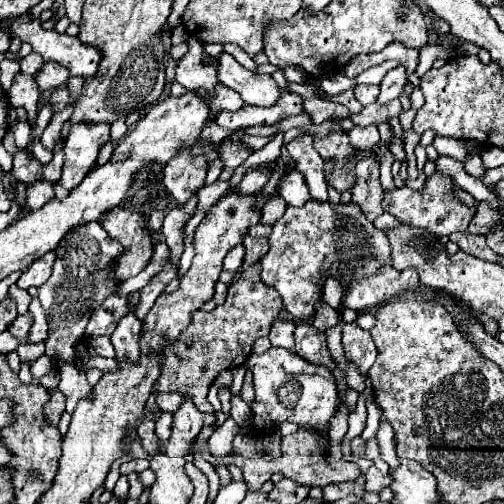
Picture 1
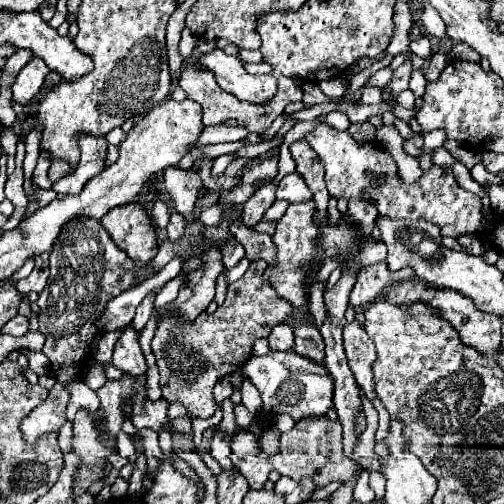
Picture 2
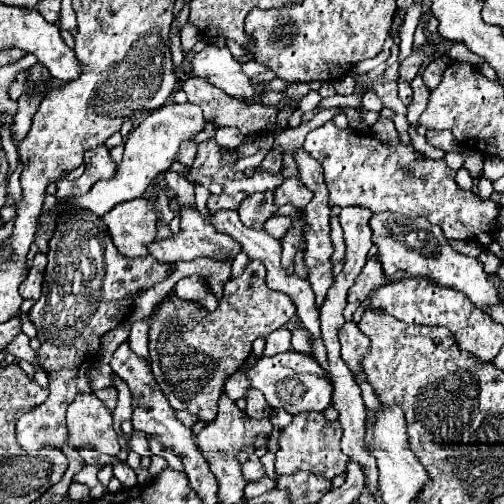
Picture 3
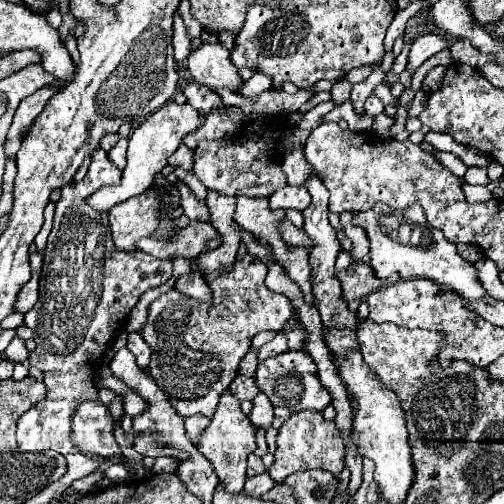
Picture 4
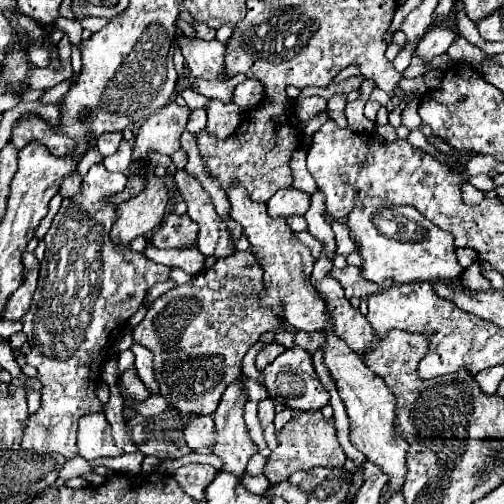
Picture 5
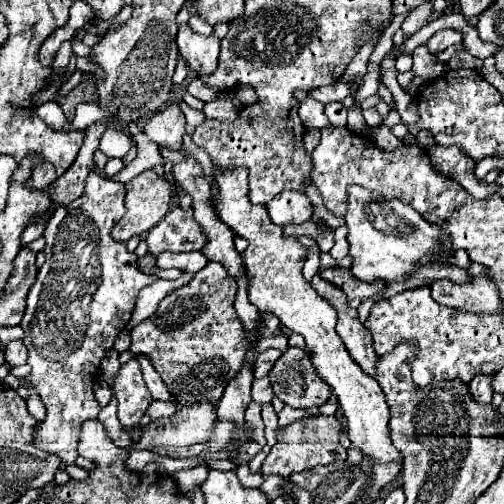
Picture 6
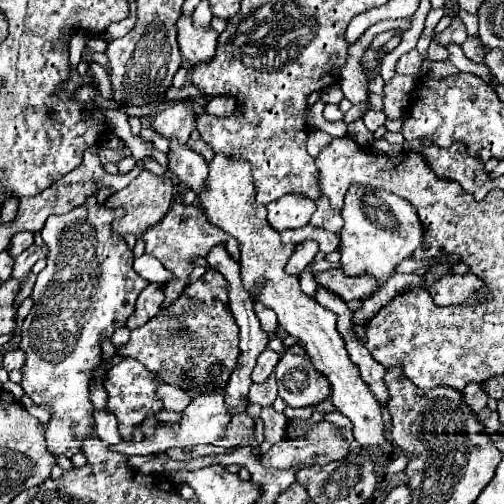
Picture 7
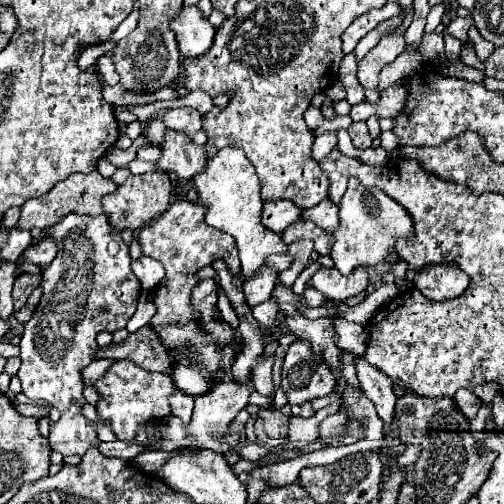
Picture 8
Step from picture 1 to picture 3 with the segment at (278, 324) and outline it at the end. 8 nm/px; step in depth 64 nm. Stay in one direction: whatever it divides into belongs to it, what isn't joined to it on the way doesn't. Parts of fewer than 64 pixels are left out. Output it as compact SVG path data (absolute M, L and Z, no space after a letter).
M280 328L278 332L272 332L266 338L266 348L262 356L276 356L280 352L288 352L290 350L290 332L286 328Z

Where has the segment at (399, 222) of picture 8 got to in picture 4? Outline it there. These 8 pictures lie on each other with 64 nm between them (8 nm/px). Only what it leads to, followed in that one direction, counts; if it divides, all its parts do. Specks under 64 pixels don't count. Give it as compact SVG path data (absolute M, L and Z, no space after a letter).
M374 204L364 212L356 212L354 224L360 226L370 240L370 264L380 280L386 280L392 272L398 272L402 280L428 278L468 300L488 296L476 278L476 268L460 258L456 246L444 238L442 230L436 230L428 224L418 204L408 206L404 212L388 208L386 204Z

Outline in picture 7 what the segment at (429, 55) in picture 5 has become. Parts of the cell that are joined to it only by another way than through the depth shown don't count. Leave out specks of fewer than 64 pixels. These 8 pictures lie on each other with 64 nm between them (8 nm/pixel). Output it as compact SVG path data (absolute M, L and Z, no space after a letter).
M454 18L452 24L450 24L444 32L440 32L440 34L434 36L434 40L436 40L438 44L442 44L442 46L446 46L446 44L450 44L450 42L462 44L462 42L466 40L466 28L464 28L462 20L460 20L460 18Z

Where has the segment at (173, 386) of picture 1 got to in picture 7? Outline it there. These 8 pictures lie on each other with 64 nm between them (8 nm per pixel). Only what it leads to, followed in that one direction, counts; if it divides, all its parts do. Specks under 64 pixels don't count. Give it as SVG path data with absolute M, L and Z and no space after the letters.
M210 268L206 276L188 284L186 292L172 306L168 306L166 310L160 310L160 314L154 316L150 322L132 330L128 344L120 346L116 350L116 354L142 362L150 372L160 374L164 378L164 382L178 384L190 392L210 392L210 390L226 388L228 378L240 356L238 326L234 322L234 316L226 308L226 304L228 304L226 286L228 286L228 282L224 280L224 276Z

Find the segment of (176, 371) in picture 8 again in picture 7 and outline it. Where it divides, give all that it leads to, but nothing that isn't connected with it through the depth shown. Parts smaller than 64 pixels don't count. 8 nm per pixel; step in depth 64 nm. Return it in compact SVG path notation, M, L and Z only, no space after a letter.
M174 204L158 224L150 226L142 234L142 240L146 244L146 254L152 254L154 258L158 258L164 264L164 268L172 272L172 278L164 286L162 308L168 308L168 304L172 304L172 300L180 298L180 292L184 292L184 288L190 284L190 272L194 270L194 262L198 258L206 258L208 252L214 246L224 244L226 252L234 260L239 260L240 258L240 249L237 240L234 240L232 236L228 236L226 232L222 232L220 228L208 224L204 212L198 206L194 206L194 204L192 206L188 206L188 204Z

